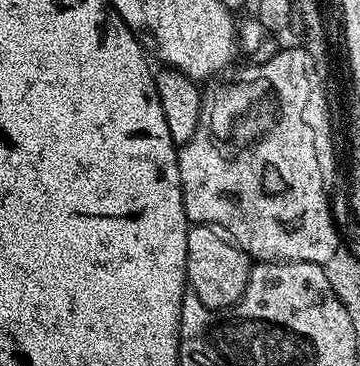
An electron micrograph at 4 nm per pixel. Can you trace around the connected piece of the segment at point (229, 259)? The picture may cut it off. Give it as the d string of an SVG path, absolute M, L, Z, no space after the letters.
M199 222L187 229L188 248L186 249L186 281L189 293L196 295L200 301L213 310L227 310L235 306L244 296L246 286L250 283L252 259L244 253L232 240L232 236L224 228L213 226L207 222Z

